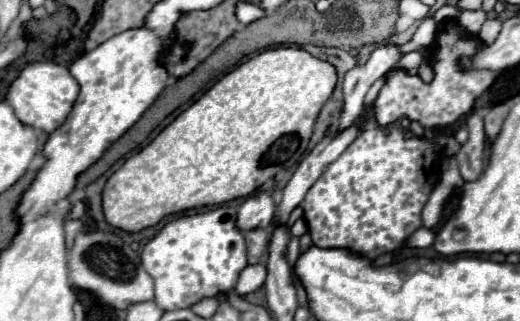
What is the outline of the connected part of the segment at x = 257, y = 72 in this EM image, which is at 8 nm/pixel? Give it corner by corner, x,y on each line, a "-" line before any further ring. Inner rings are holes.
278,47
258,53
214,83
150,145
126,159
126,163
106,181
102,193
106,221
128,233
136,233
156,225
166,215
220,205
256,193
258,187
276,173
300,161
312,137
318,113
330,99
336,83
338,75
334,65
310,55
302,47

